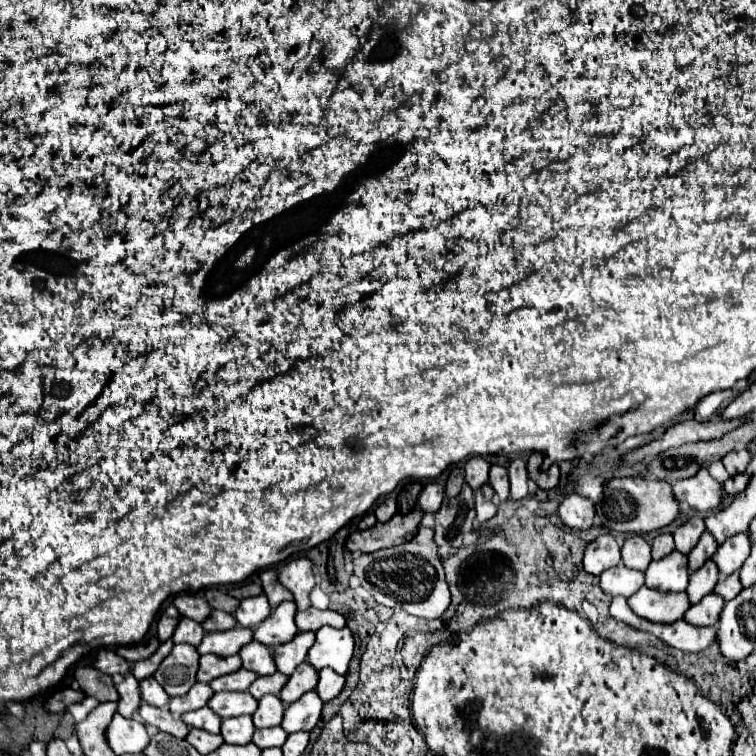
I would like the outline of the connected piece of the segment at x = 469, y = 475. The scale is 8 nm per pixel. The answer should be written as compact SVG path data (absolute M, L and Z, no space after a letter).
M474 456L474 458L470 458L470 460L466 462L466 466L464 466L466 482L468 482L474 490L488 482L488 472L490 472L490 462L484 460L482 456Z

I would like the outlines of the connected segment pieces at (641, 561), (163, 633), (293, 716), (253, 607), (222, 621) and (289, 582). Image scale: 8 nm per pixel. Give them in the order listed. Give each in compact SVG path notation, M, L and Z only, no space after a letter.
M640 534L628 536L624 546L622 546L622 560L628 568L646 570L650 560L652 560L650 558L650 544Z
M168 606L168 608L162 612L162 616L160 616L160 620L158 620L158 638L160 638L160 642L172 638L174 628L178 626L178 620L180 620L180 618L182 618L182 614L180 614L178 608L174 608L174 606Z
M306 692L304 696L300 696L296 702L286 706L284 712L284 720L282 720L282 728L292 734L298 730L312 730L318 720L320 720L320 712L322 712L322 700L316 696L316 692Z
M254 596L254 598L246 598L240 602L238 610L236 610L236 620L240 626L246 626L246 628L254 628L258 624L262 624L268 616L270 616L272 608L266 600L266 596Z
M212 610L212 614L206 618L202 628L206 632L216 632L216 630L230 630L236 626L236 620L232 614L222 612L222 610Z
M294 558L280 570L280 582L294 594L298 610L310 608L310 590L314 588L312 562L308 558Z

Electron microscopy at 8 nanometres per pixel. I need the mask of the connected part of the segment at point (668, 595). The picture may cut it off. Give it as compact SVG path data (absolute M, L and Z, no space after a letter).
M642 586L634 596L628 598L630 608L652 622L674 622L684 616L690 608L690 600L684 592L654 592Z

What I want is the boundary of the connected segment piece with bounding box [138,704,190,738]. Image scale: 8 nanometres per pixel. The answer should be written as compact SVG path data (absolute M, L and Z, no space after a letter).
M142 704L138 714L140 714L140 718L142 718L144 724L156 726L158 730L168 732L168 734L172 734L172 736L176 736L176 738L184 738L186 732L190 732L188 726L186 726L180 718L172 716L168 708L154 708L154 706L150 706L150 704Z

